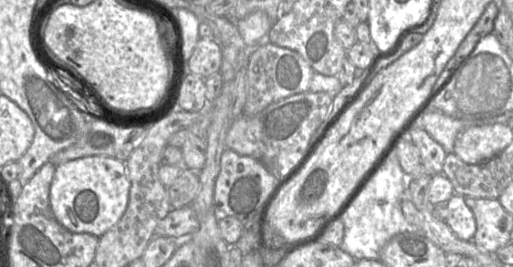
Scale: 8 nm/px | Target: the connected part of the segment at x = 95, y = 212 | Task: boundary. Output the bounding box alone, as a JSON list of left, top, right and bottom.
[50,156,131,237]

